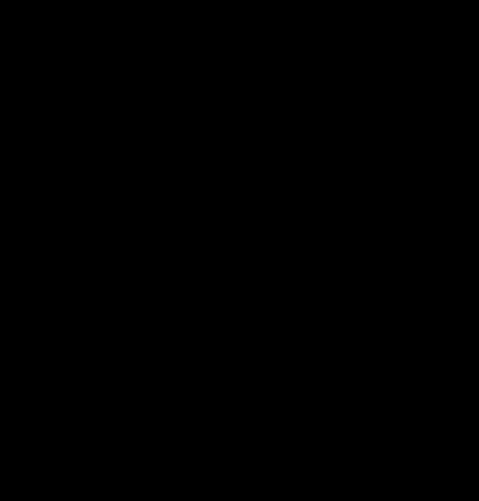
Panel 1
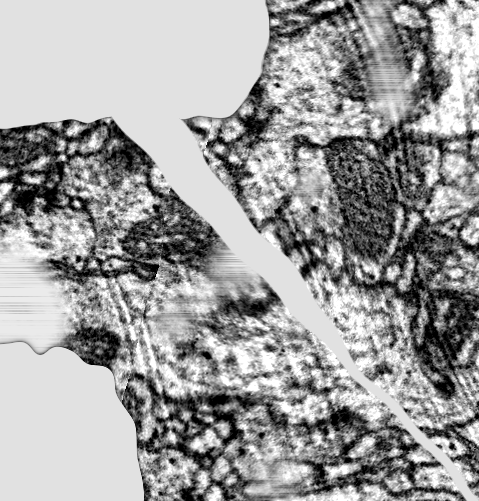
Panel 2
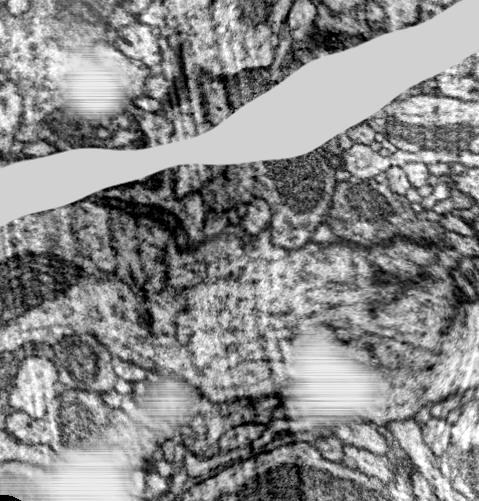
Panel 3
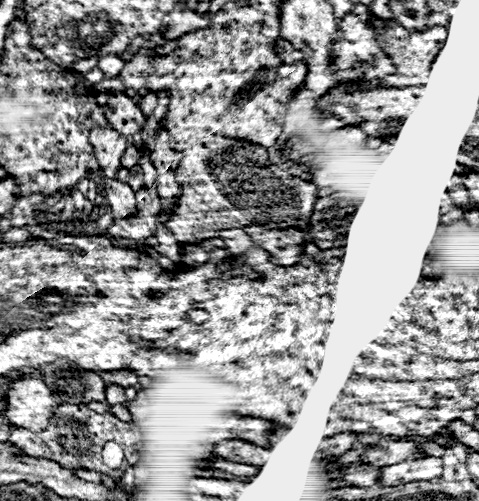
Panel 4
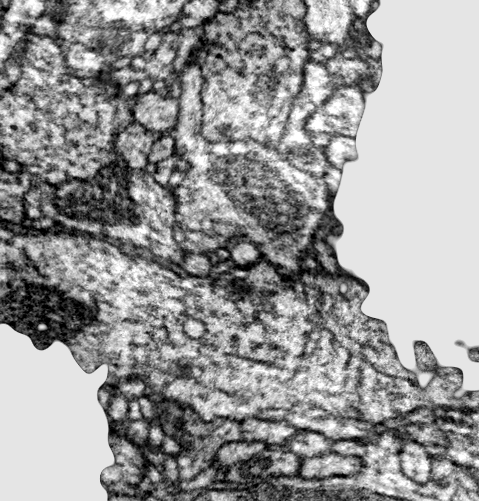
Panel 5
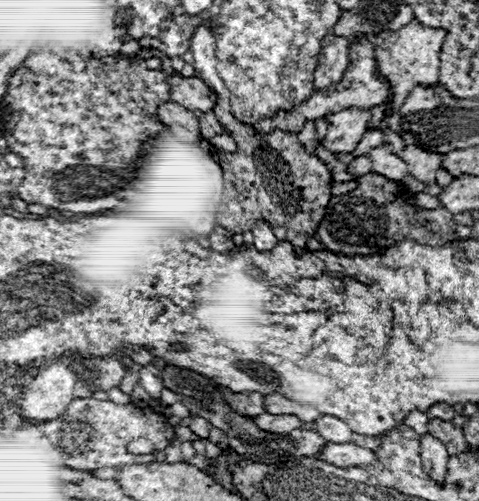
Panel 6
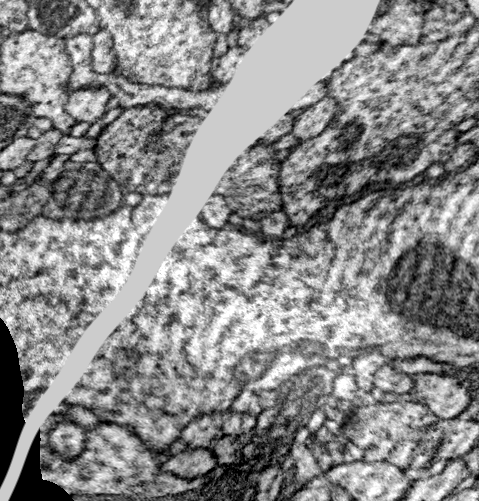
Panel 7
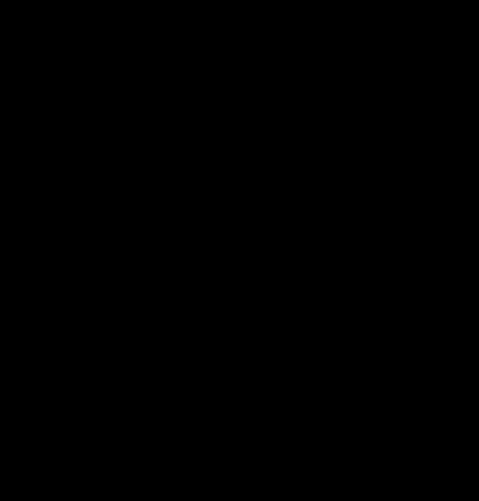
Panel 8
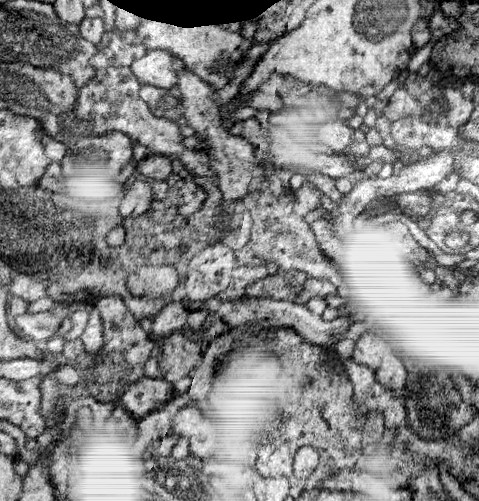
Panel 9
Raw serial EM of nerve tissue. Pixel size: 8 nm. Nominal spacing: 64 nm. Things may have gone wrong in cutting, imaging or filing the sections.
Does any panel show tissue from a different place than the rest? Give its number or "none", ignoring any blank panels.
9

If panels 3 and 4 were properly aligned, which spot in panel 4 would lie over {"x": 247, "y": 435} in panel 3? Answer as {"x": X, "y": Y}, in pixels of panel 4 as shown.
{"x": 243, "y": 456}

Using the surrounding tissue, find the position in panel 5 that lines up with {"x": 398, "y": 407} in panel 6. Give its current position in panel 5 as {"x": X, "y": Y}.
{"x": 375, "y": 414}

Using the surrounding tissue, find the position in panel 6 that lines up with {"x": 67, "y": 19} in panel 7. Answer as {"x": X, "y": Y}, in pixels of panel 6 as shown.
{"x": 370, "y": 19}

